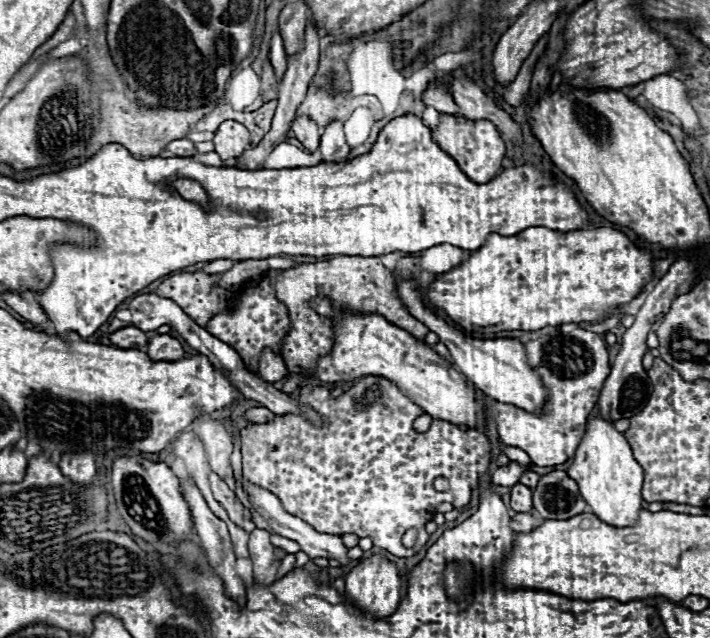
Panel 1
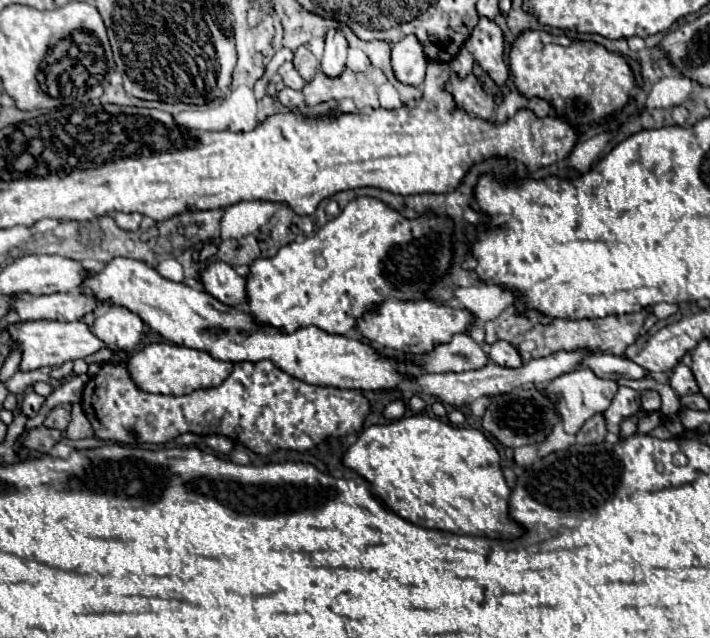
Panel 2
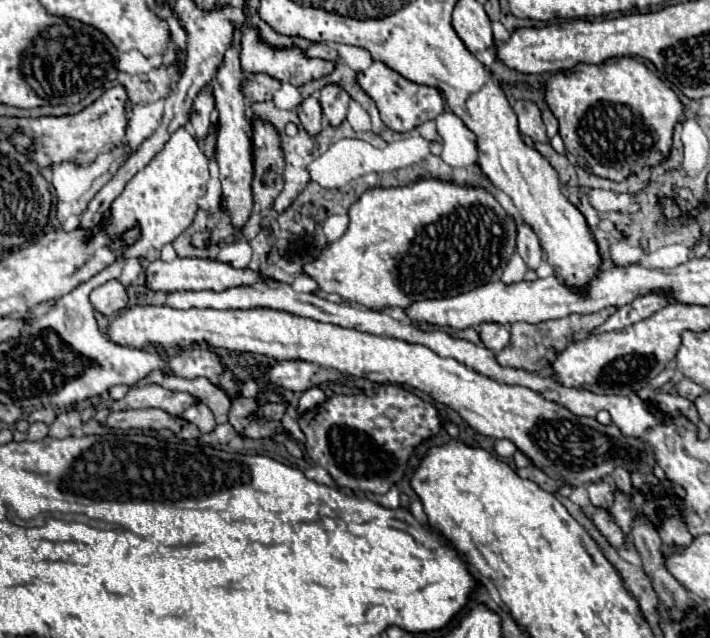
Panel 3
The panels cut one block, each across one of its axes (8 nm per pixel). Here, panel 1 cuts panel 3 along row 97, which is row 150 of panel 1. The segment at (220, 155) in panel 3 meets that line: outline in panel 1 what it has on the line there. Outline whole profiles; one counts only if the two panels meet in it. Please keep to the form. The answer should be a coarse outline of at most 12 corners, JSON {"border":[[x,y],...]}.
{"border":[[226,120],[214,134],[214,152],[238,158],[250,146],[250,132]]}

